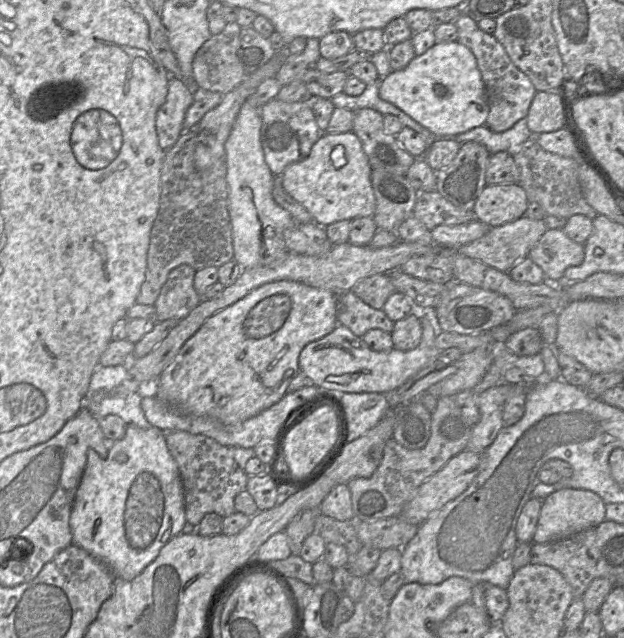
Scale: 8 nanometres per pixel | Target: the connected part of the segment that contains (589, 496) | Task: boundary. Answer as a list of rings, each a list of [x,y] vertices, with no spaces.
[[[561,489],[542,500],[532,543],[546,544],[594,528],[605,521],[605,503],[592,491],[584,489]]]

